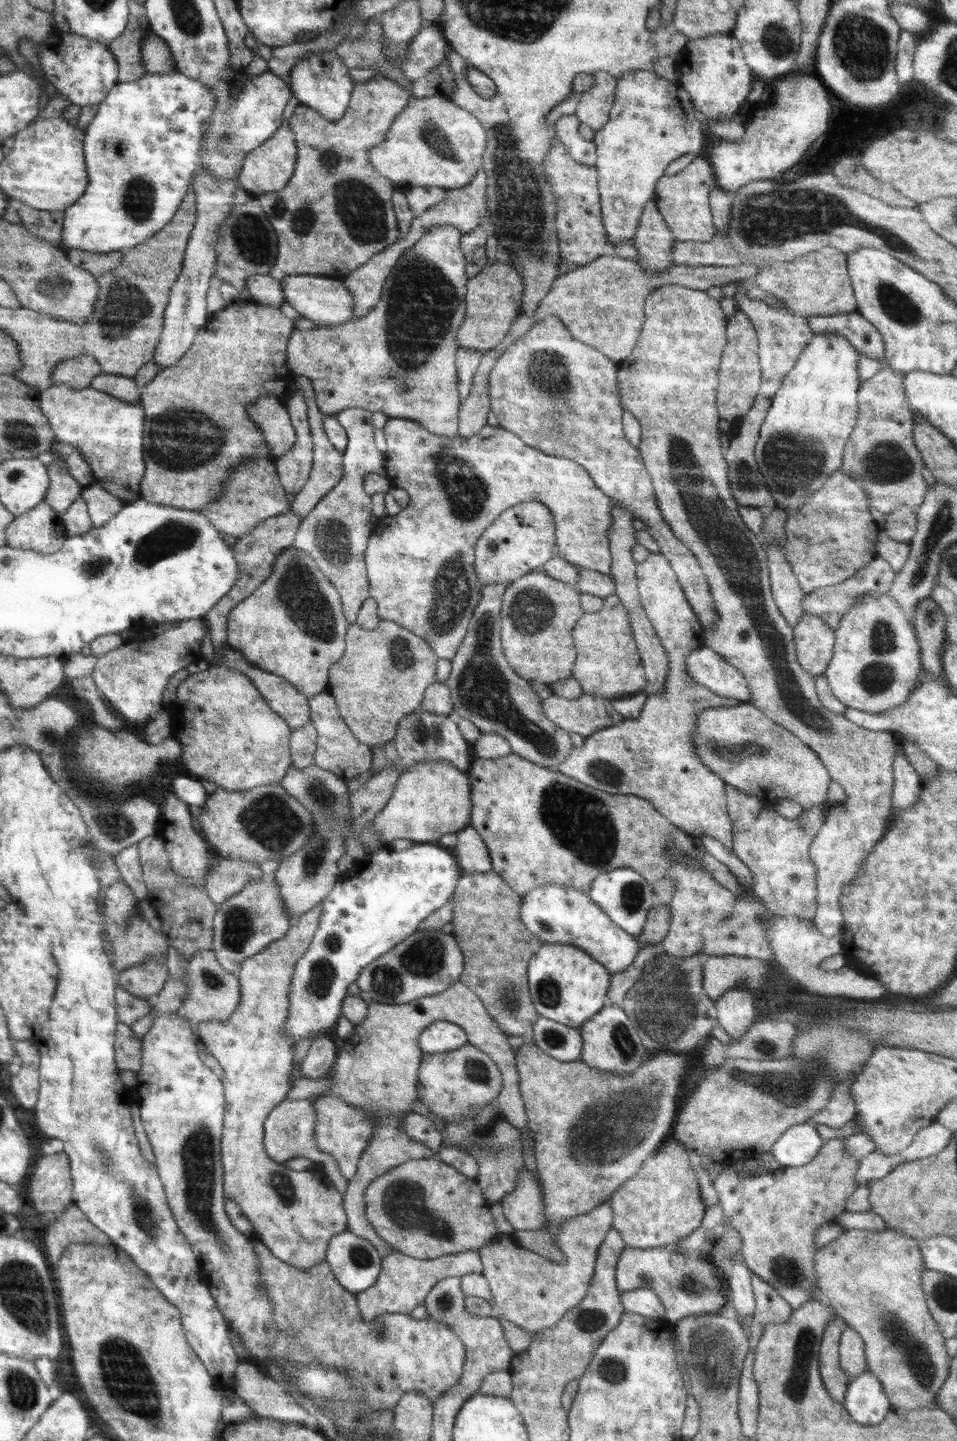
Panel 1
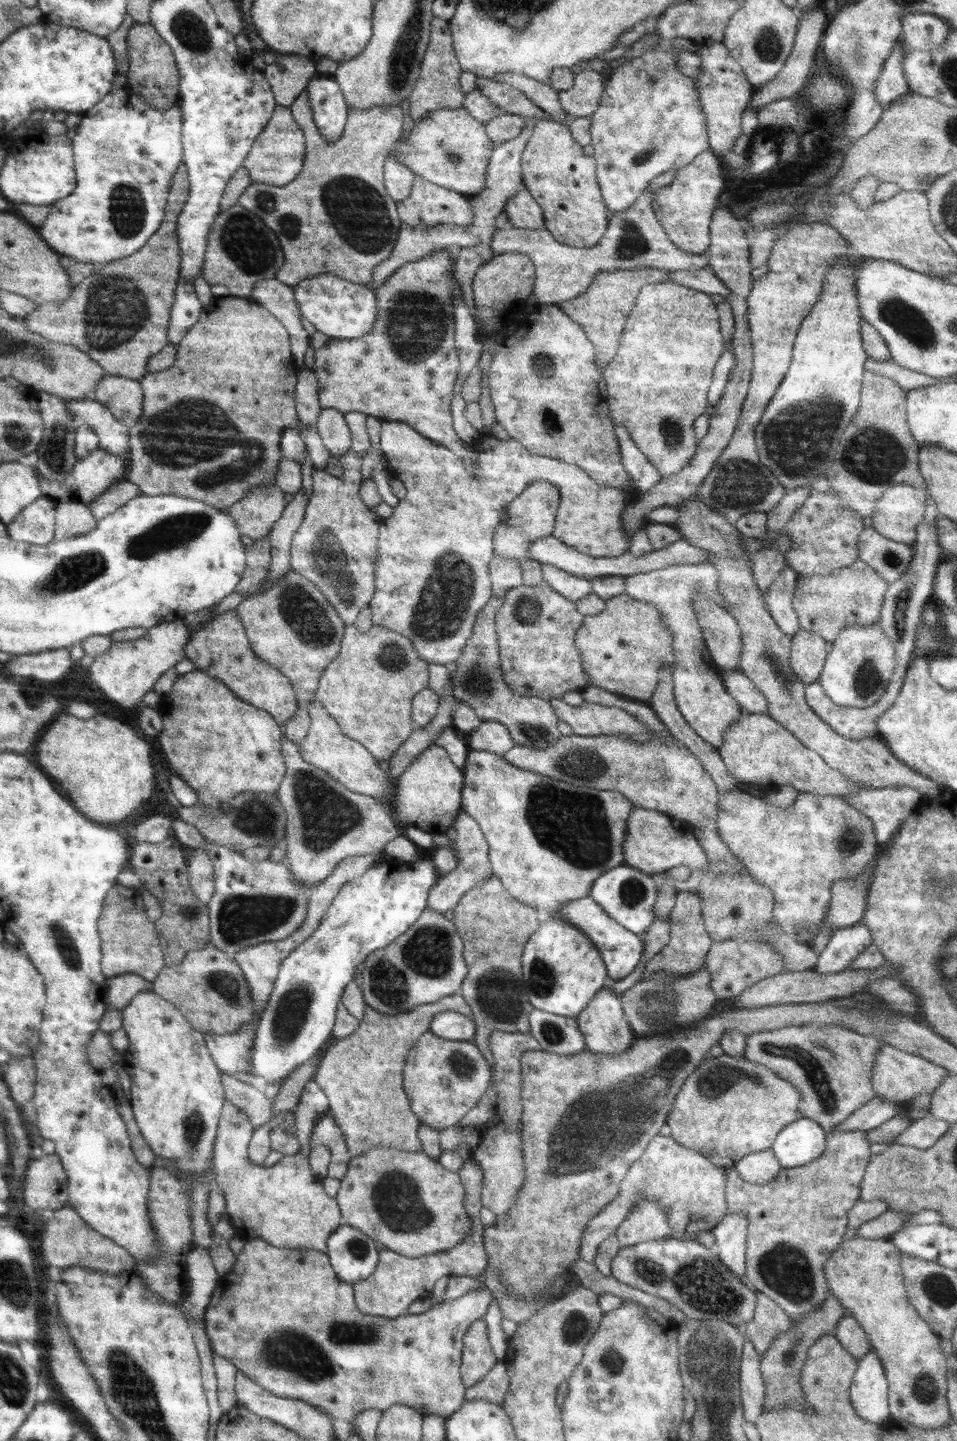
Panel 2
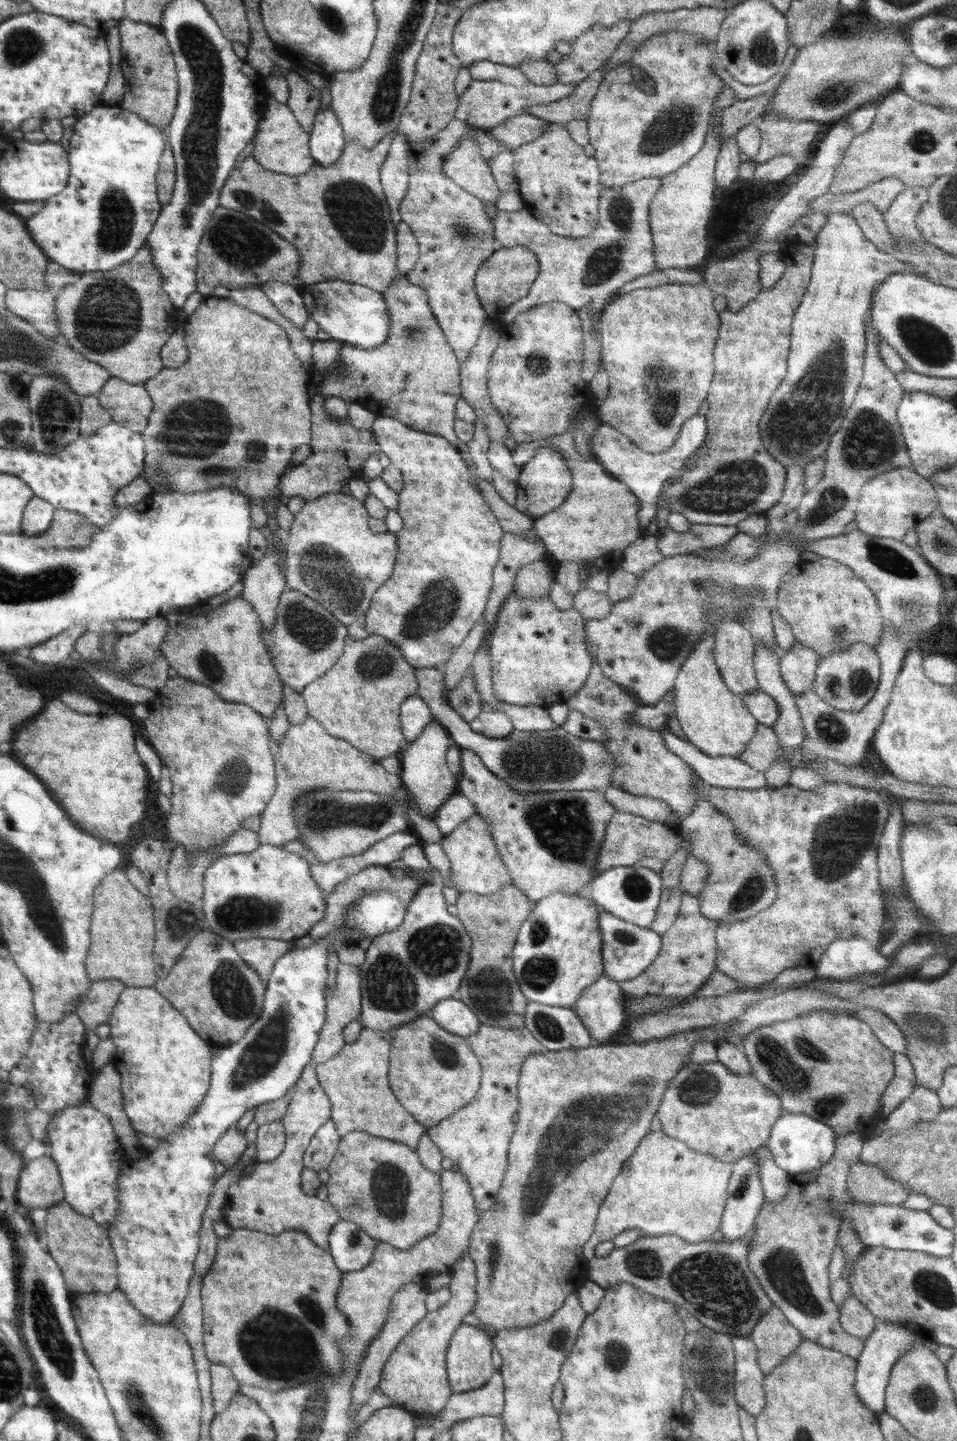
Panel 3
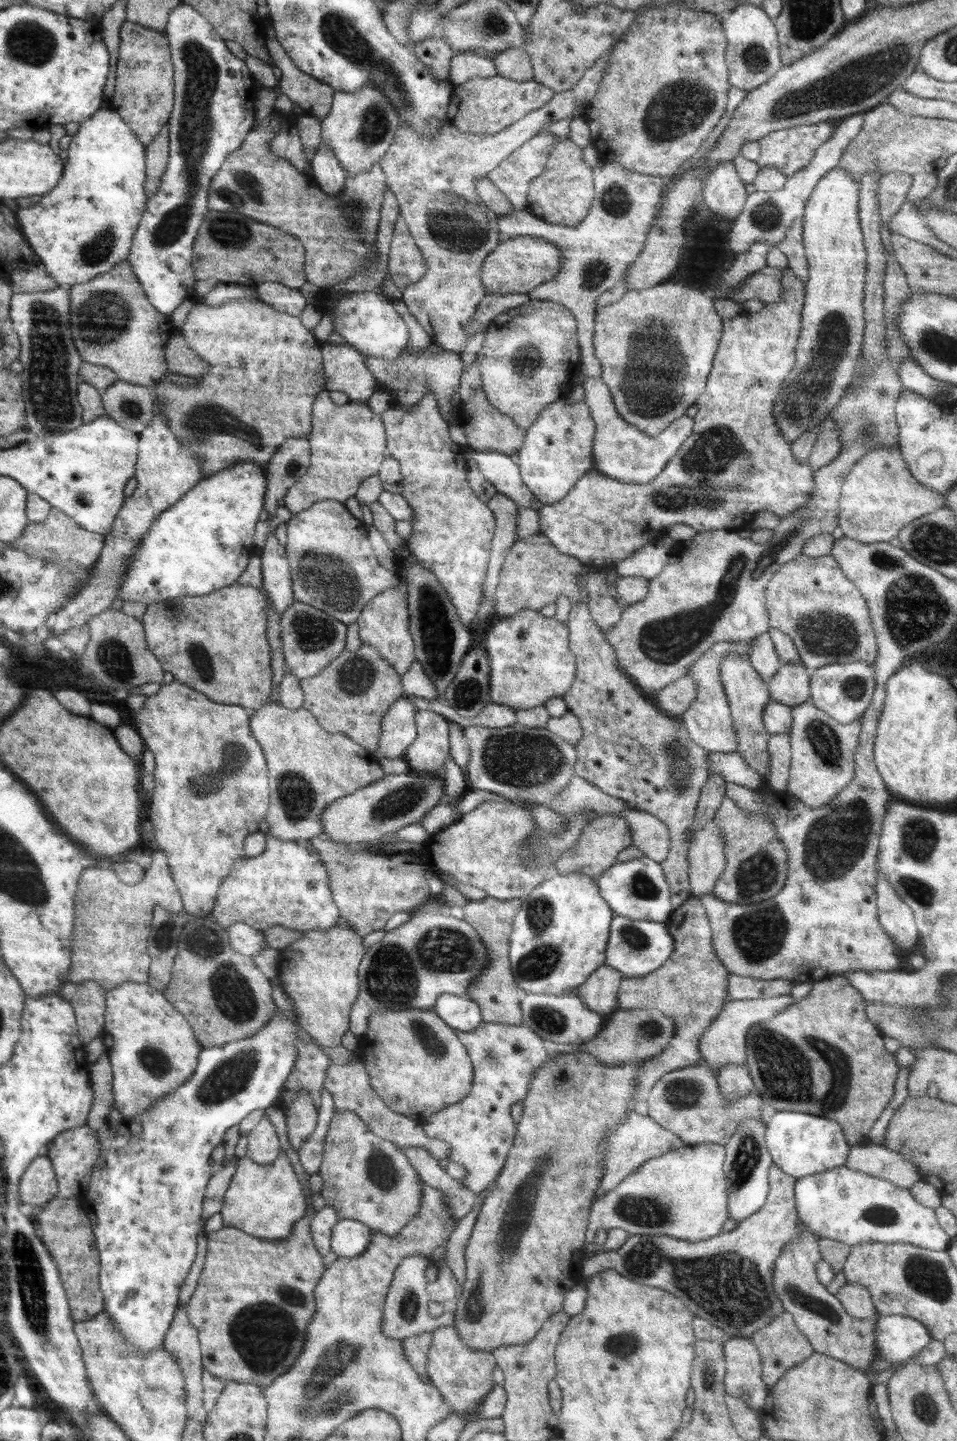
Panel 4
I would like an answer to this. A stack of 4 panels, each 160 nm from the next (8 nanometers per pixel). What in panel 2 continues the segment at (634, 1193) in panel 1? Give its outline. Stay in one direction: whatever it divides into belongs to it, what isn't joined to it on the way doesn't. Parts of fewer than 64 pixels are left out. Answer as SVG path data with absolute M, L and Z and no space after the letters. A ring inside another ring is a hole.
M640 1202L632 1207L614 1234L622 1247L648 1240L679 1237L669 1225L667 1212L654 1202Z

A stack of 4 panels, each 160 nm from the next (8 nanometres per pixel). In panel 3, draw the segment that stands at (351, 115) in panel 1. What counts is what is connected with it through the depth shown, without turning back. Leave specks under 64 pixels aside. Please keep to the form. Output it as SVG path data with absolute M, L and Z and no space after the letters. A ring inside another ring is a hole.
M290 70L285 76L288 85L288 102L292 114L308 134L313 129L316 113L319 111L321 92L315 89L298 71ZM397 130L390 133L371 149L356 142L345 144L341 157L333 165L323 167L315 162L305 173L294 176L266 170L251 154L242 161L240 169L230 173L220 191L219 206L251 216L291 242L302 260L297 278L304 285L343 280L383 293L400 275L396 266L397 229L391 219L379 171L396 133Z

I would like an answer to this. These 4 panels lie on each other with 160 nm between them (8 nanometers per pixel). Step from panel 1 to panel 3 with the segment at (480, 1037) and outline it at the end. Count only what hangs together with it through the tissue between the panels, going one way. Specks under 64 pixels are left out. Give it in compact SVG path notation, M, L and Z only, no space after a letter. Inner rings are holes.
M361 1029L356 1042L345 1043L330 1060L315 1065L317 1079L331 1104L331 1119L338 1134L343 1137L349 1132L367 1132L372 1136L393 1140L416 1150L420 1137L426 1132L423 1127L396 1100L388 1080L390 1031Z

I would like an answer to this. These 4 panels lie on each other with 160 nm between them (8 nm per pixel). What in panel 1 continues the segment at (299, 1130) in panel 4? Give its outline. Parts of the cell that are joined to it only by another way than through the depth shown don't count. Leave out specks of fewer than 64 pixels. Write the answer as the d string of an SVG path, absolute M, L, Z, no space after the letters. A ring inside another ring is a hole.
M322 904L315 906L310 912L305 912L301 914L292 921L291 927L288 929L288 932L278 940L271 942L262 952L256 953L254 956L249 956L248 959L244 960L244 963L240 965L240 971L238 971L239 985L240 985L240 1002L236 1007L236 1010L225 1020L221 1021L218 1019L207 1020L206 1022L201 1022L195 1024L197 1031L202 1042L206 1047L209 1048L209 1051L214 1058L219 1062L219 1065L223 1068L223 1074L221 1076L221 1081L224 1086L224 1092L226 1092L225 1101L226 1109L223 1118L223 1133L221 1136L221 1163L223 1164L224 1174L223 1174L223 1187L224 1194L226 1198L234 1200L236 1204L240 1205L241 1211L247 1216L247 1219L250 1219L250 1222L253 1226L253 1232L258 1236L258 1240L262 1241L270 1252L273 1252L273 1255L276 1258L283 1260L286 1264L291 1264L296 1268L312 1268L316 1266L319 1262L325 1261L325 1254L328 1248L328 1243L332 1236L340 1234L347 1230L347 1214L343 1207L343 1196L334 1188L332 1182L324 1174L324 1172L319 1172L316 1170L307 1170L307 1171L296 1171L286 1167L285 1164L275 1163L265 1151L263 1140L264 1140L264 1121L267 1119L267 1116L272 1113L272 1109L281 1104L285 1100L286 1095L291 1089L291 1080L296 1079L292 1076L293 1072L293 1063L292 1058L294 1058L294 1046L295 1042L291 1041L284 1033L283 1026L285 1025L285 1020L287 1020L290 1008L290 999L289 999L289 988L291 987L291 978L293 977L294 967L298 963L298 959L302 959L306 950L312 942L314 933L317 931L317 925L322 912Z

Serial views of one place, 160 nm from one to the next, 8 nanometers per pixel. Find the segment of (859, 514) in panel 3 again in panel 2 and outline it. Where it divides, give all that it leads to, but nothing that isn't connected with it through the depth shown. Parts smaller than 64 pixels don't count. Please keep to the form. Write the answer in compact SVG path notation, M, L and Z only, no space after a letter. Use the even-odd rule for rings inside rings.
M897 485L886 489L875 504L872 527L890 540L912 546L917 528L923 522L927 489Z

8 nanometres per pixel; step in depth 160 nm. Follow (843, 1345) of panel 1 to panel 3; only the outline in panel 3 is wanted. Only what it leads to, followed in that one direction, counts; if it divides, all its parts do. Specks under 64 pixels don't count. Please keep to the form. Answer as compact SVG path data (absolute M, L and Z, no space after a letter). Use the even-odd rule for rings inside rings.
M853 1295L847 1298L839 1308L840 1325L846 1333L866 1341L878 1320Z

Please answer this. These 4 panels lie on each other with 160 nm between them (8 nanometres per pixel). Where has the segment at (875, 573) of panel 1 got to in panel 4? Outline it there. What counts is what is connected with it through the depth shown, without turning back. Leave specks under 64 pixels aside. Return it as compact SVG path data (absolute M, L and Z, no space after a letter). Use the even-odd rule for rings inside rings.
M800 553L774 573L765 590L765 610L772 629L783 632L792 639L801 662L811 671L827 664L846 664L862 661L873 665L878 645L872 628L870 613L865 598L853 582L848 580L836 559L830 555L811 557Z

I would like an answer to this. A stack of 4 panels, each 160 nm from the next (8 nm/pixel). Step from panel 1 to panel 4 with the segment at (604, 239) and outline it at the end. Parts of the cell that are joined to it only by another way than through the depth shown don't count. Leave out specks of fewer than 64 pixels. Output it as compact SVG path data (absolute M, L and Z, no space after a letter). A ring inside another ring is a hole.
M566 140L551 147L543 171L530 181L526 209L550 224L574 227L588 216L594 195L593 168L584 161L582 149Z

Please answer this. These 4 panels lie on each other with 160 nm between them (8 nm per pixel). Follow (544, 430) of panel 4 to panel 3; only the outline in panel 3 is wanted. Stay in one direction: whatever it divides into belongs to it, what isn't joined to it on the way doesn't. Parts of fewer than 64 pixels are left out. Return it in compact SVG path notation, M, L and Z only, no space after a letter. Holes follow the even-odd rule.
M673 268L661 271L654 271L644 276L639 276L630 282L627 282L622 288L618 289L618 297L614 298L602 311L600 315L599 330L601 333L602 344L602 360L604 362L604 371L609 377L608 394L604 400L596 408L592 409L590 415L586 415L584 419L578 421L579 426L575 428L573 433L576 443L577 451L586 459L592 459L592 454L588 448L588 441L592 438L595 430L600 424L610 425L617 428L620 432L626 435L636 446L640 447L646 452L664 452L670 448L675 442L676 437L679 435L682 424L688 418L695 416L702 402L707 399L708 393L711 388L712 380L714 379L714 348L719 335L720 321L719 312L714 309L713 300L715 297L708 285L705 284L702 270L699 268ZM549 444L540 446L532 460L529 460L528 464L521 468L518 481L515 484L518 490L514 505L522 514L533 521L558 508L573 488L572 473L569 471L565 458L555 446L549 446Z

